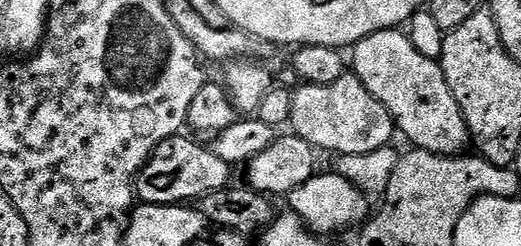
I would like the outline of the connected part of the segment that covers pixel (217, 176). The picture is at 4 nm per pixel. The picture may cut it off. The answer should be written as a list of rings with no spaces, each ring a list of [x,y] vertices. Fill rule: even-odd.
[[[181,132],[162,140],[162,144],[158,144],[153,154],[148,157],[148,163],[140,170],[134,187],[135,197],[141,203],[163,206],[192,204],[210,192],[225,189],[233,181],[233,167],[228,166],[222,156],[215,154],[211,145],[203,146],[186,135],[187,133]]]

